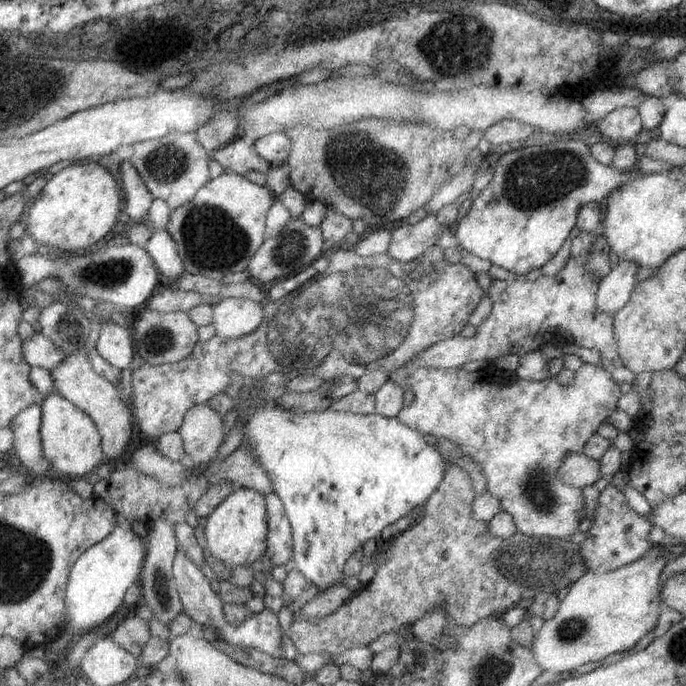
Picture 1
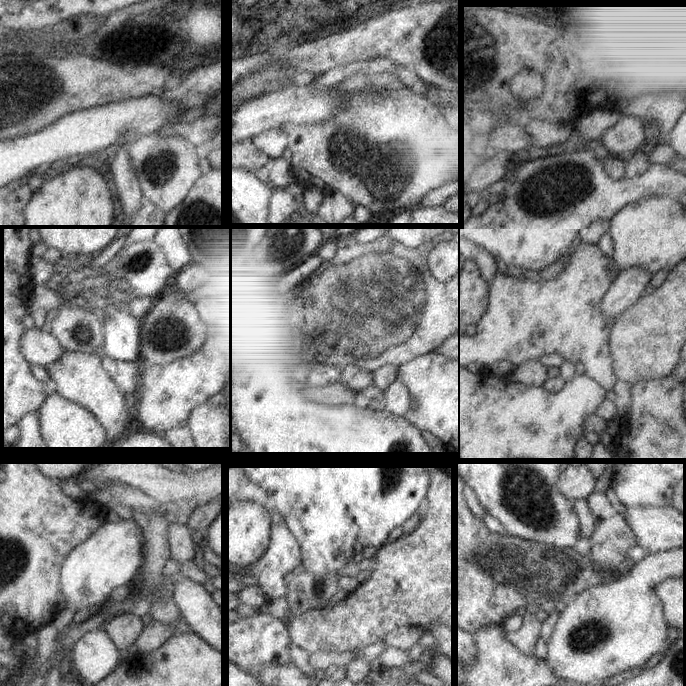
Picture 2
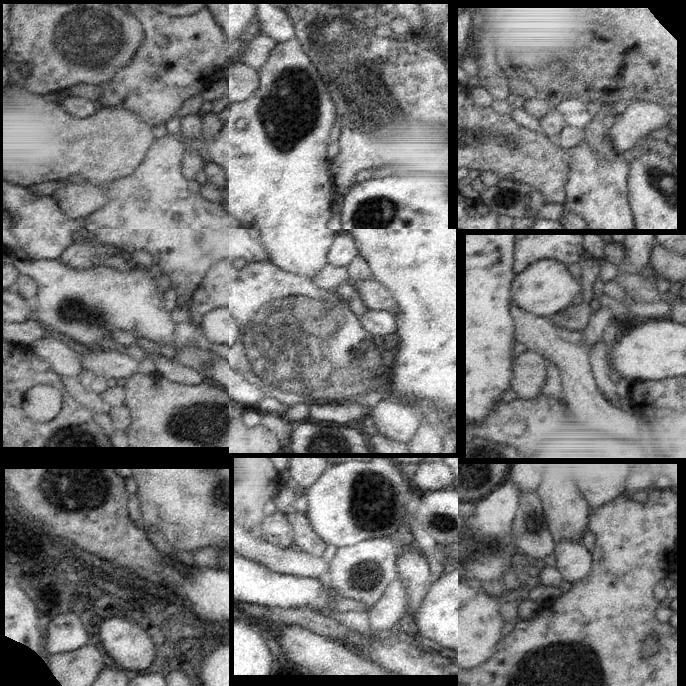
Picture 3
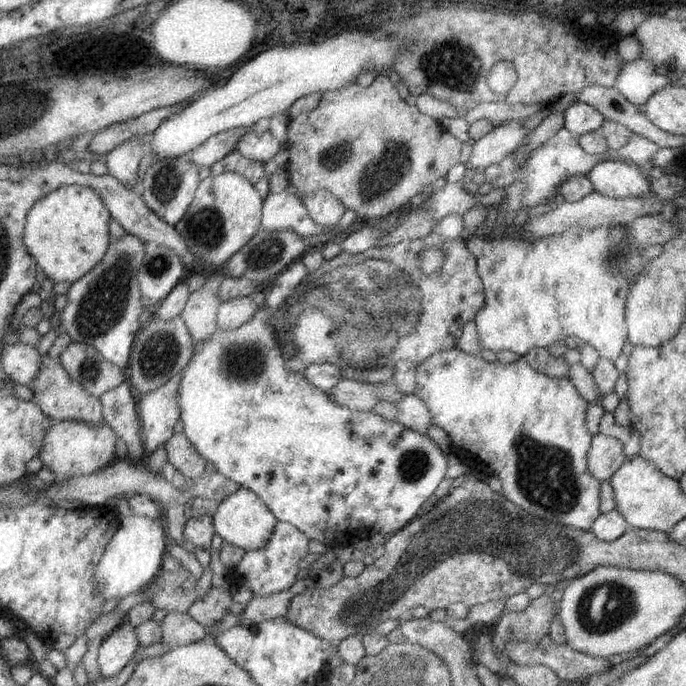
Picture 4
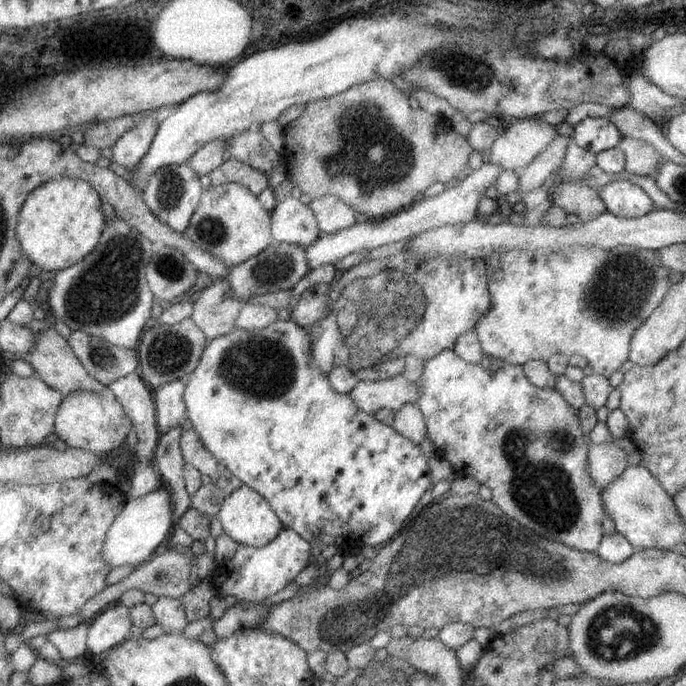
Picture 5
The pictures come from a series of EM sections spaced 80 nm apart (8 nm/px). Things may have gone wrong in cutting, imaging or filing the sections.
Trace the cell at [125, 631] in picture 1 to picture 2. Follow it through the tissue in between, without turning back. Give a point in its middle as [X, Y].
[125, 630]

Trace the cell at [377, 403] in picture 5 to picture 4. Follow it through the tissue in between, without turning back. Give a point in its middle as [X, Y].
[356, 396]

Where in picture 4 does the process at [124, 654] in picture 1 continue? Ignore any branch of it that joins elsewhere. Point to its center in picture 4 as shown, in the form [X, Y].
[120, 650]

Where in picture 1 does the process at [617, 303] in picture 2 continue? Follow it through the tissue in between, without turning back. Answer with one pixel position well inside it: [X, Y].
[615, 290]

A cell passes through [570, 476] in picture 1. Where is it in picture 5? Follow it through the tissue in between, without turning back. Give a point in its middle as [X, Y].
[606, 462]

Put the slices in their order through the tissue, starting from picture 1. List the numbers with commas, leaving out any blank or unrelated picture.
1, 2, 3, 4, 5

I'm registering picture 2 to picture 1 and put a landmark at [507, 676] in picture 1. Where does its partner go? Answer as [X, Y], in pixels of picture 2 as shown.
[512, 678]

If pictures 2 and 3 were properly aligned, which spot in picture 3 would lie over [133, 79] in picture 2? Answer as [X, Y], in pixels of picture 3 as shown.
[323, 663]

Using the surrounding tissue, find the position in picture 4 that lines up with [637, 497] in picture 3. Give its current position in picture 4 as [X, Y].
[22, 462]

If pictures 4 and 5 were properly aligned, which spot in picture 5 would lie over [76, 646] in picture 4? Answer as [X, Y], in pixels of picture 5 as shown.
[63, 623]

